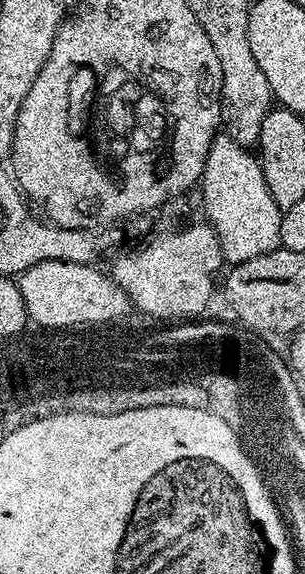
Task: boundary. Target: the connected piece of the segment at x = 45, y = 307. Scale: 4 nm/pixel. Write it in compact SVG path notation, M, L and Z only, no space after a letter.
M46 260L21 274L18 281L27 315L40 329L45 326L74 326L75 320L114 318L115 312L126 317L129 301L122 288L111 288L111 277L98 267L73 262Z

